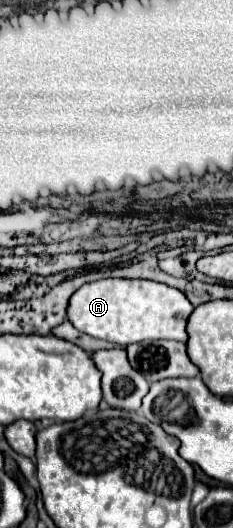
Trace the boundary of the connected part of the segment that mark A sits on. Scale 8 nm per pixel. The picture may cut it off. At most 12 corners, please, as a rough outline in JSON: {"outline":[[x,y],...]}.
{"outline":[[106,278],[70,298],[84,334],[186,342],[194,306],[152,280]]}

